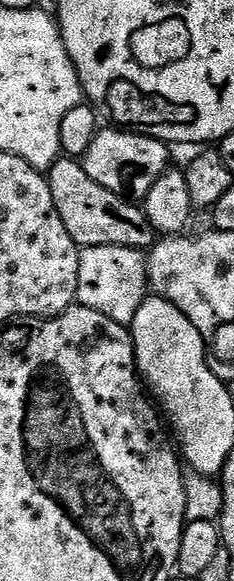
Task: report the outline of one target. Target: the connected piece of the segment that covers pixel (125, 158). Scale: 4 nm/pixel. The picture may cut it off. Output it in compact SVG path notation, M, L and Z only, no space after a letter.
M108 126L105 132L104 129L97 131L94 142L90 142L90 150L84 152L82 165L86 174L106 190L140 202L146 194L150 194L150 186L154 186L154 182L158 182L158 178L162 178L162 174L169 171L168 151L170 148L165 141Z

